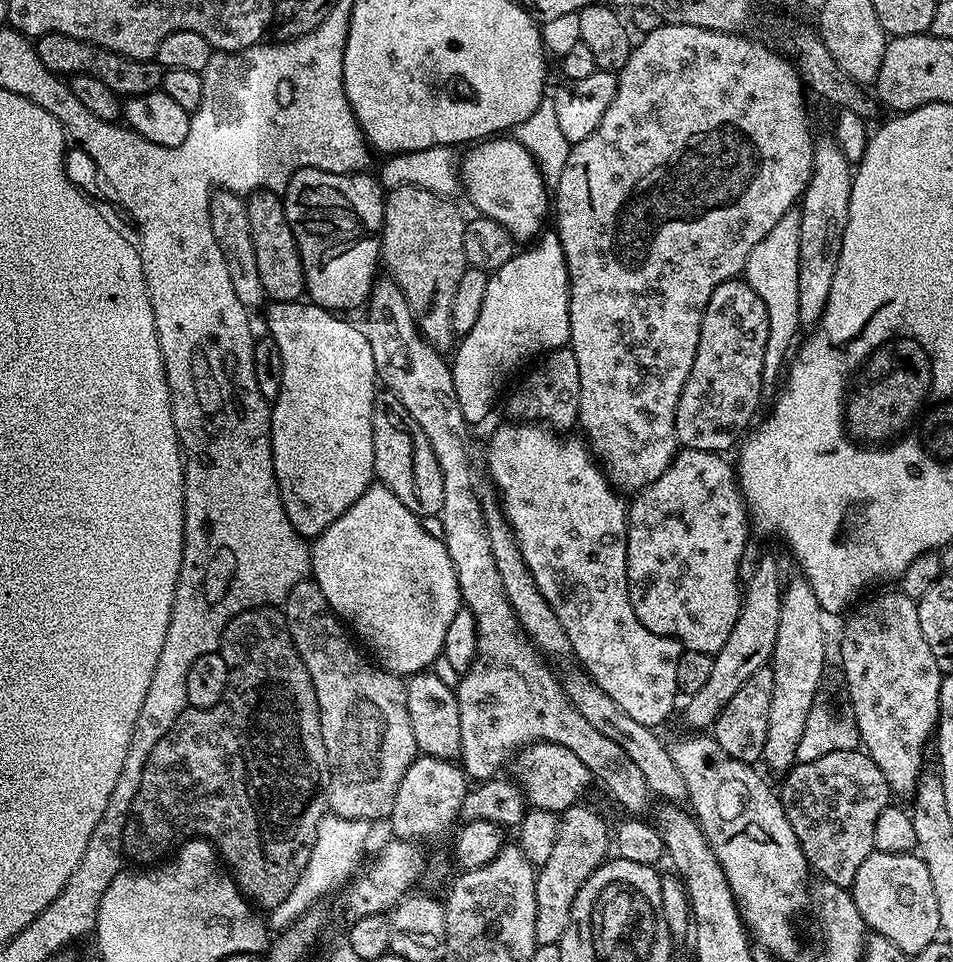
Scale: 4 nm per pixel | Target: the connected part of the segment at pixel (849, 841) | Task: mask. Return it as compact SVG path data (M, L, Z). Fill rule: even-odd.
M863 750L834 752L816 761L797 763L783 780L778 795L811 871L824 876L820 878L827 883L851 889L858 866L874 851L874 822L890 807L890 789L882 770Z

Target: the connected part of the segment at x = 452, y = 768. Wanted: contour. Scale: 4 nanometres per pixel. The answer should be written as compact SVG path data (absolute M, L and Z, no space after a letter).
M417 755L414 763L402 774L402 786L398 786L398 794L394 798L394 810L390 823L397 837L413 842L425 842L431 836L440 836L452 823L455 825L461 819L460 807L464 805L466 794L470 791L470 781L464 775L464 769L459 763L433 756Z

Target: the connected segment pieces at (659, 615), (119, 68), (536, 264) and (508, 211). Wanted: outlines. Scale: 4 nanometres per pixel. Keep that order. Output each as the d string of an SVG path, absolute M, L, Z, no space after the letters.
M681 447L676 453L676 457L672 459L672 464L664 473L662 478L658 478L653 484L649 484L635 497L636 505L633 503L628 510L628 537L626 538L626 558L628 559L628 593L630 594L630 606L634 606L634 614L638 614L638 622L642 622L642 626L646 626L646 630L650 630L659 636L670 636L680 641L681 645L689 652L706 652L714 654L718 650L722 650L722 646L726 646L726 638L730 638L730 630L734 630L734 622L738 622L738 614L740 613L740 605L742 603L742 581L738 576L739 559L742 558L743 550L749 543L750 537L750 517L746 511L746 505L743 496L740 495L740 486L738 483L737 473L727 464L725 457L719 452L707 452L706 450L694 450L693 448Z
M61 32L35 37L34 47L40 56L40 61L52 72L57 74L85 72L94 78L102 78L102 82L106 82L106 86L110 86L110 90L114 90L121 98L150 94L159 89L166 71L161 64L156 63L155 59L131 60L119 56L117 52L99 48L96 44L85 40L70 38Z
M548 230L525 248L489 275L477 322L470 334L459 337L456 357L450 360L454 394L458 394L458 406L462 406L464 421L470 426L482 423L491 414L504 383L519 364L531 356L540 358L565 347L572 338L568 267L562 242L555 231Z
M485 138L473 143L465 151L469 152L459 161L462 192L463 195L468 195L469 202L476 207L475 211L479 215L489 216L491 220L506 226L506 230L512 235L513 240L532 242L541 235L542 229L545 227L545 225L543 226L544 215L547 212L549 215L550 212L550 188L543 174L540 173L535 158L526 150L526 146L522 146L515 138L504 139L508 138Z

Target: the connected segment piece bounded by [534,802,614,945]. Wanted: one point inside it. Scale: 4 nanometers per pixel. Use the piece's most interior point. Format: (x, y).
(584, 841)

